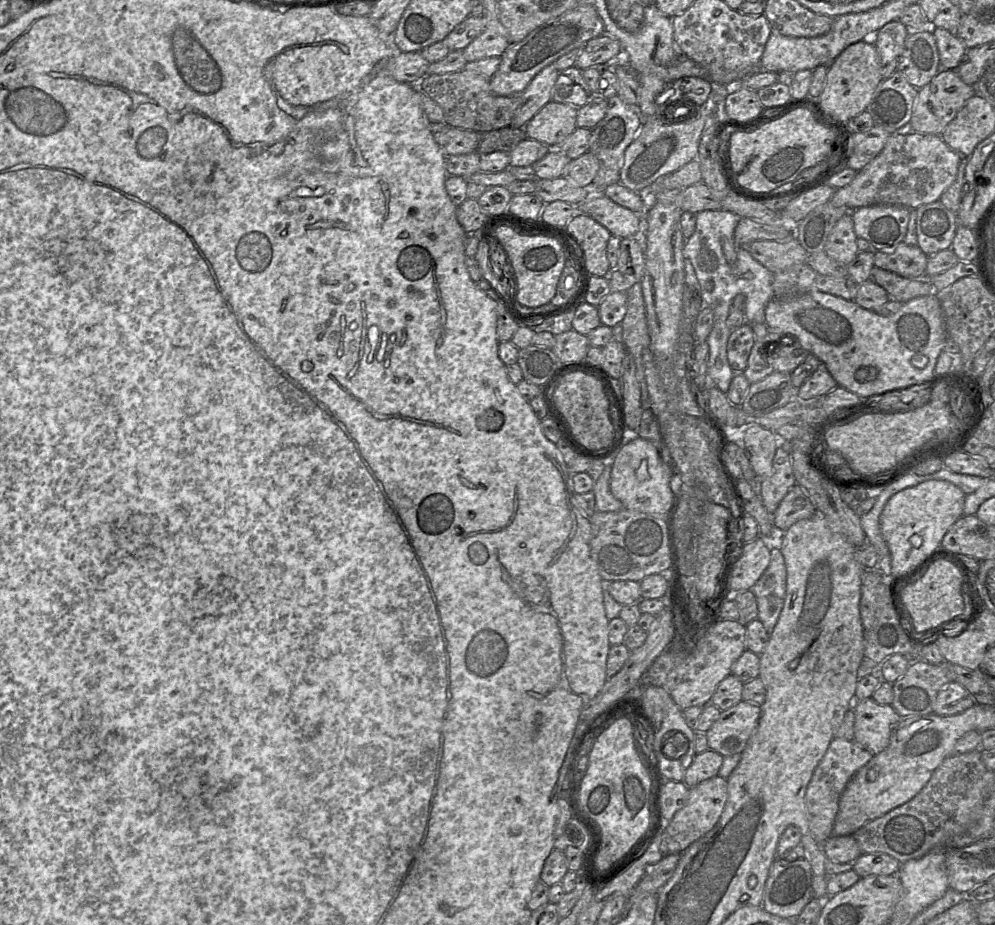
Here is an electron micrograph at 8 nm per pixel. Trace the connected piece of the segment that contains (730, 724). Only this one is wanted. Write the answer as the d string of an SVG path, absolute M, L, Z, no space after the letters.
M741 701L721 711L719 718L705 733L708 747L723 757L741 754L758 726L760 706Z

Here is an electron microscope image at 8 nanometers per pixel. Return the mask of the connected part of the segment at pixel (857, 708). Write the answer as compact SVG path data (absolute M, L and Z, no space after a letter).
M873 698L854 700L854 741L872 755L882 752L890 742L893 727L901 716L891 705L881 705Z

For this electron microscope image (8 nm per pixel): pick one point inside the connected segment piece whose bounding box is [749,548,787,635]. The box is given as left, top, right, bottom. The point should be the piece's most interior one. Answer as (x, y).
(770, 590)

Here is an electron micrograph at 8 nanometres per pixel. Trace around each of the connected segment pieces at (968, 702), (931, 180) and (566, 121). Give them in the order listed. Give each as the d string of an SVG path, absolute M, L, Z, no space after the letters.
M949 682L939 690L933 705L933 713L939 716L956 715L976 703L974 697L959 683Z
M911 130L891 133L881 153L858 171L849 185L836 189L830 203L835 207L847 206L850 209L873 205L917 209L940 200L941 195L955 181L961 160L962 156L952 150L939 135Z
M551 100L523 127L526 137L549 148L557 147L577 128L579 108Z

